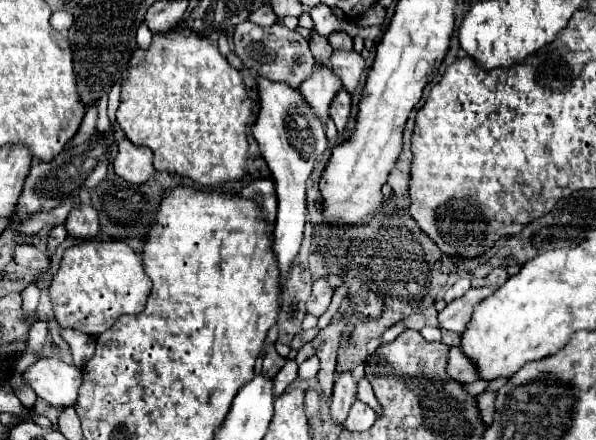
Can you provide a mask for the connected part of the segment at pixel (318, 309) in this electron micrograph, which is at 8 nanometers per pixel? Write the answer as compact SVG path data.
M327 278L315 280L313 282L313 292L311 292L311 296L307 300L307 306L305 306L305 314L313 314L313 316L319 318L329 308L331 296L333 296L333 290L329 288Z

